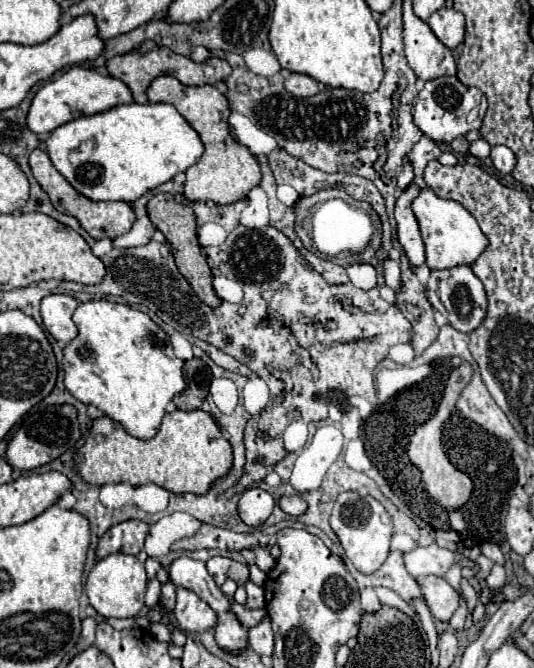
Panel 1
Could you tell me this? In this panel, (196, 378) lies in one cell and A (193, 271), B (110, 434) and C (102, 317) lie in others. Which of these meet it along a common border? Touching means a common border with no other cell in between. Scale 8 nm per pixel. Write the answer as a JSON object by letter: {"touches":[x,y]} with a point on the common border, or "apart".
{"A":"apart","B":{"touches":[188,410]},"C":{"touches":[184,381]}}

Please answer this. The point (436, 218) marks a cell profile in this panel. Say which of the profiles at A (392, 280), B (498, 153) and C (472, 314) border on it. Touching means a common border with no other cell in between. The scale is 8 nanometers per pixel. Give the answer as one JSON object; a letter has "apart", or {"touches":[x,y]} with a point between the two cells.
{"A":"apart","B":"apart","C":{"touches":[451,266]}}

